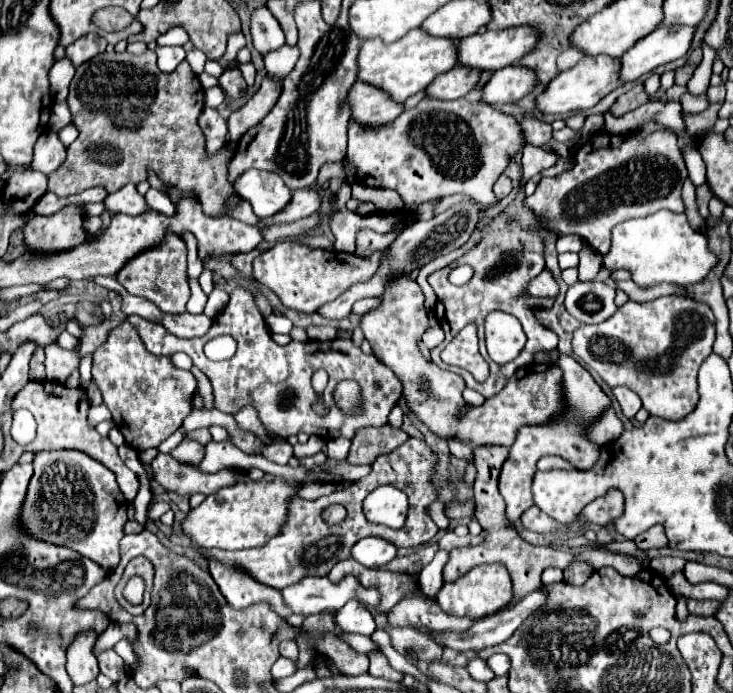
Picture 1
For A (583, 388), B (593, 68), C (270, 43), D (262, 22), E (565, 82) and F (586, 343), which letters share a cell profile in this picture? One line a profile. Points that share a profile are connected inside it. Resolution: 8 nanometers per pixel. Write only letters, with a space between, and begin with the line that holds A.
A
B E
C D
F

